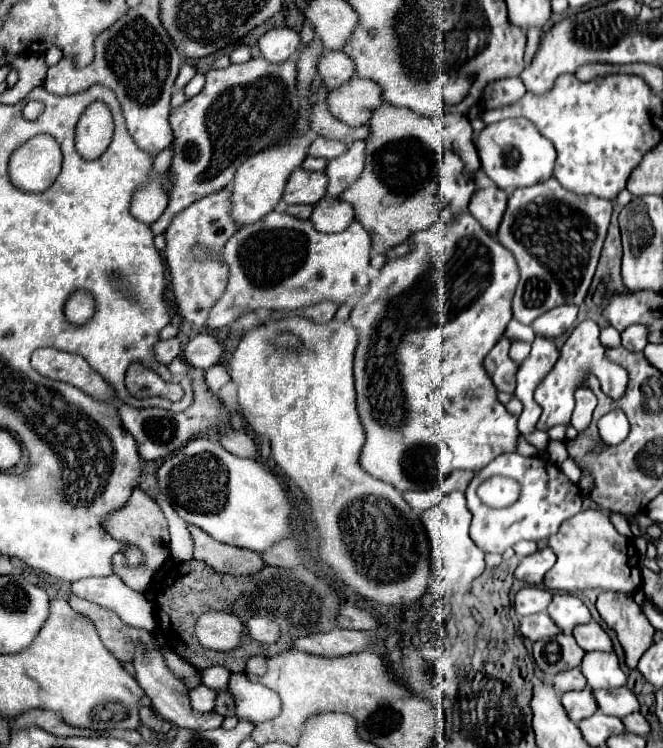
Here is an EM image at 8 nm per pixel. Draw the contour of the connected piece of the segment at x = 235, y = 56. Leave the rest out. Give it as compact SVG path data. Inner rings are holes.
M237 45L229 57L231 57L231 63L249 61L249 59L251 59L251 49L249 49L247 45Z

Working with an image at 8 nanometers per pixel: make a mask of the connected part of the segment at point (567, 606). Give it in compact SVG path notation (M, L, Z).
M555 593L549 607L547 607L547 613L553 619L553 623L561 631L567 631L567 633L571 633L571 629L575 625L591 621L591 613L585 607L585 603L579 597L567 595L567 593L563 593L563 595Z

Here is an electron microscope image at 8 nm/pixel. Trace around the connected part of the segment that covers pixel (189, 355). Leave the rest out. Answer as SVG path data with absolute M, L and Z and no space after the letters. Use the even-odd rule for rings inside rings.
M199 333L193 339L189 339L183 347L183 361L189 367L197 367L197 369L209 369L211 365L215 365L219 361L223 347L219 345L219 341L213 335L207 333Z

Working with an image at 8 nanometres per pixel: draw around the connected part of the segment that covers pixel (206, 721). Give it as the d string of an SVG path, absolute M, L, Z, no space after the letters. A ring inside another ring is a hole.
M157 637L157 647L153 651L145 651L143 647L137 647L135 661L133 661L133 667L135 667L135 673L137 673L137 683L145 691L145 695L151 699L151 707L155 709L155 713L159 713L165 721L175 723L179 728L193 729L193 731L206 731L221 727L223 717L216 711L204 715L195 713L191 709L189 693L183 689L183 683L179 679L175 679L173 673L163 665L163 657L161 657L163 645L165 645L163 637Z

